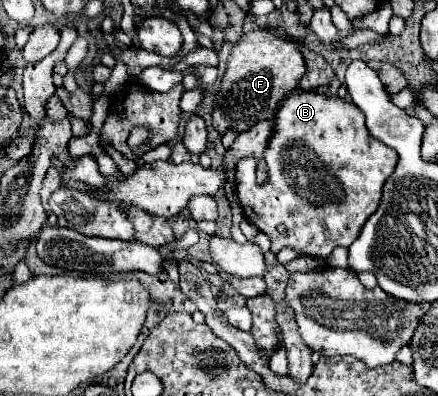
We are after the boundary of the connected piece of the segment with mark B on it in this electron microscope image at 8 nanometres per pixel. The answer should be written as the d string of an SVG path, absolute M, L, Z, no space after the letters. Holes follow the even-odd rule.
M294 89L284 97L274 117L274 139L270 139L270 147L266 147L264 155L268 165L268 183L262 187L256 185L258 159L242 159L236 171L236 195L244 217L270 237L272 253L292 247L302 255L326 259L334 247L350 247L366 219L376 211L382 185L396 167L396 157L394 149L368 135L364 115L354 107L354 103L348 103L338 95ZM278 225L284 225L284 233L278 233Z

